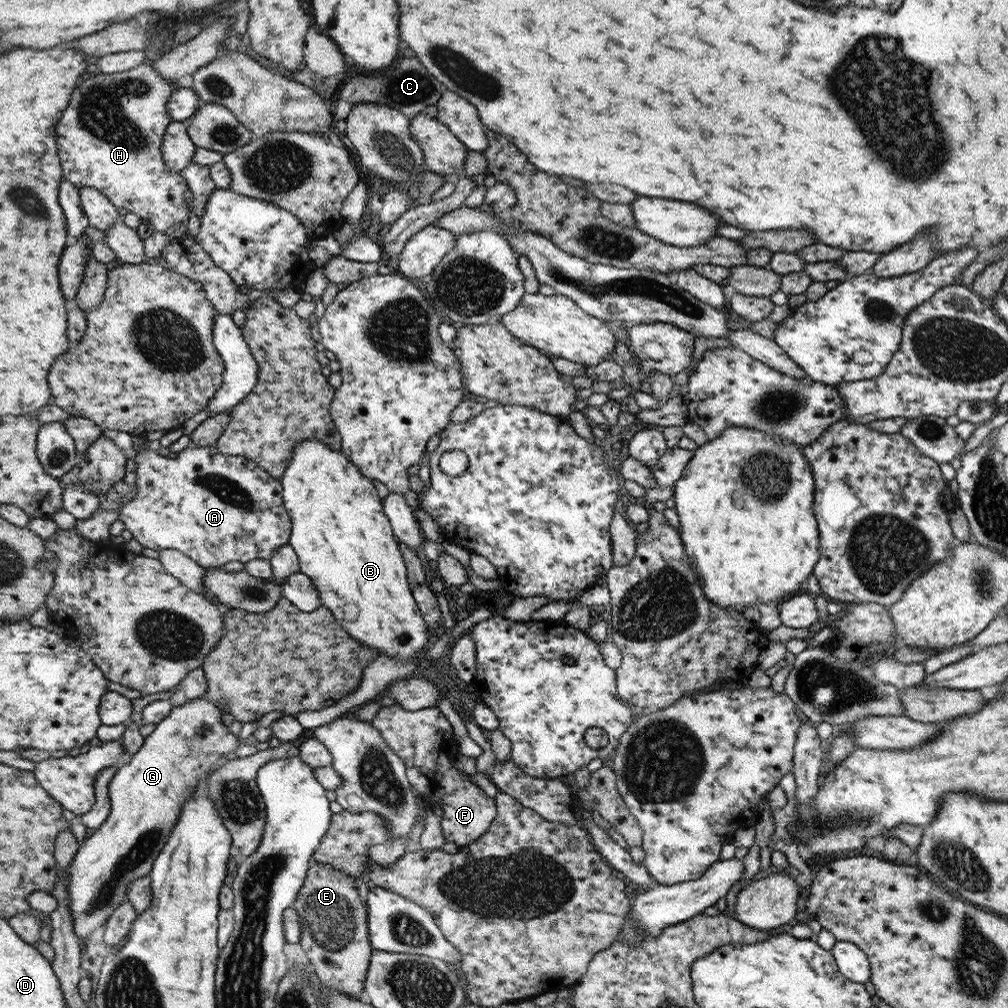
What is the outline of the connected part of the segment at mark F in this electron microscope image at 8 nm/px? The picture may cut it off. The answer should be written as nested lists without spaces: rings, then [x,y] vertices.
[[[394,703],[381,707],[370,723],[381,732],[389,747],[405,761],[413,792],[421,796],[429,808],[443,808],[441,829],[446,842],[454,842],[462,848],[481,839],[489,830],[490,823],[497,818],[497,802],[494,802],[495,798],[486,796],[466,774],[452,768],[450,754],[454,748],[454,736],[450,721],[446,720],[441,709],[436,706],[410,711]]]

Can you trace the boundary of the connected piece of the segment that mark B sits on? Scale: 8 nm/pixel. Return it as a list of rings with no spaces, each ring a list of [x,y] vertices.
[[[322,441],[299,442],[293,448],[292,456],[293,460],[280,480],[284,488],[285,511],[293,523],[289,545],[297,554],[299,571],[309,576],[317,588],[320,606],[333,613],[333,618],[354,641],[397,660],[409,660],[413,656],[422,658],[432,634],[426,628],[427,622],[419,604],[412,598],[403,554],[392,536],[386,513],[382,512],[382,500],[376,494],[374,484],[360,474],[342,449],[337,450]]]

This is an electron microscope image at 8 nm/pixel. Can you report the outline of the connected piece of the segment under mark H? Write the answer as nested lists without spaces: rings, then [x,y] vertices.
[[[146,63],[121,73],[97,72],[78,82],[56,128],[65,177],[78,190],[84,187],[100,189],[114,206],[137,214],[142,221],[151,222],[156,232],[163,233],[181,231],[188,221],[188,207],[184,203],[184,192],[188,189],[185,178],[182,173],[169,172],[165,168],[161,147],[166,127],[172,121],[167,102],[177,81],[162,78],[153,65]]]

